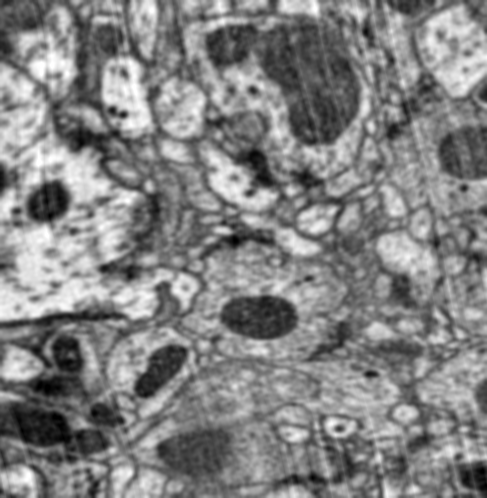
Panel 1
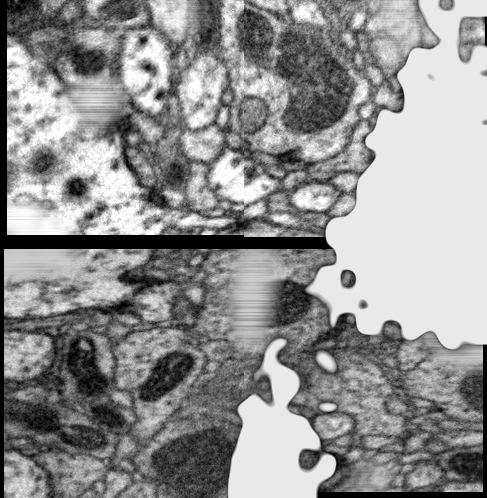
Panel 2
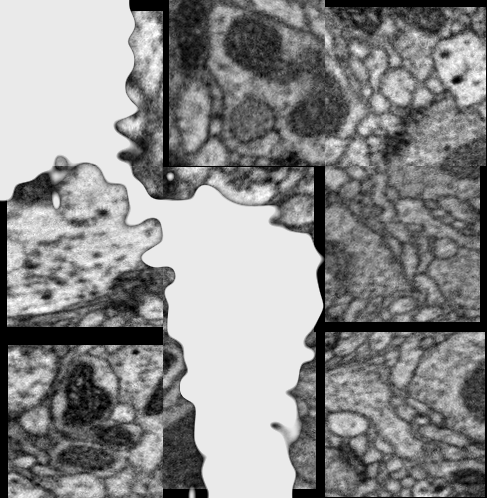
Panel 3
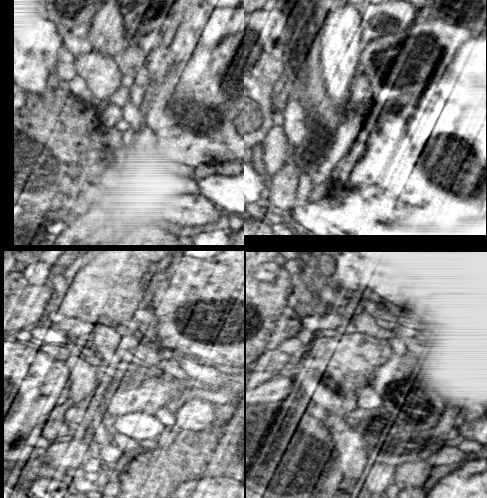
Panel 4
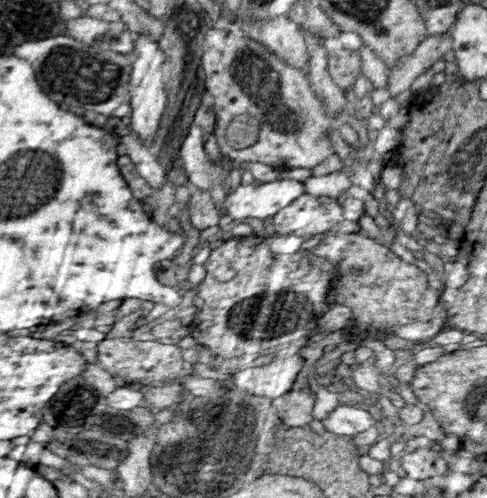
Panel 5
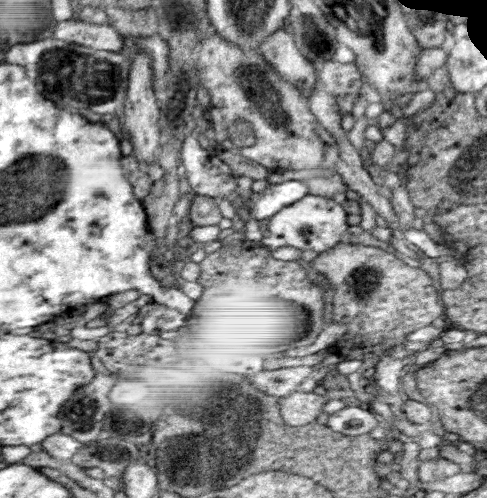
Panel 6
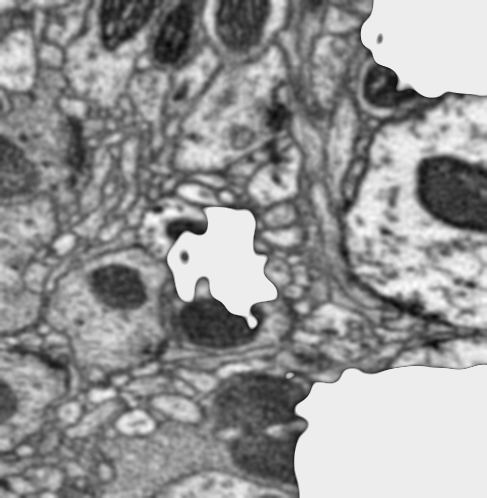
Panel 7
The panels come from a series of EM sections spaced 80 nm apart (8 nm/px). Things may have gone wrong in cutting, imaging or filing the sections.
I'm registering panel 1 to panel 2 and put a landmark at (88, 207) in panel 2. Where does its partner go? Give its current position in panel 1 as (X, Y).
(63, 219)

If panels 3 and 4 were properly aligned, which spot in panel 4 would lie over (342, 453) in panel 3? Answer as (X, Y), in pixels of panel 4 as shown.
(147, 457)

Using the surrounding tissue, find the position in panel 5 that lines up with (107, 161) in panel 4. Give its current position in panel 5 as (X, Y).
(393, 160)

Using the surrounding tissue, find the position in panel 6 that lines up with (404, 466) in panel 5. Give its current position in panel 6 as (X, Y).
(411, 465)

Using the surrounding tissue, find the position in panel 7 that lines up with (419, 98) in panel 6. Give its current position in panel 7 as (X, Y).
(67, 98)

